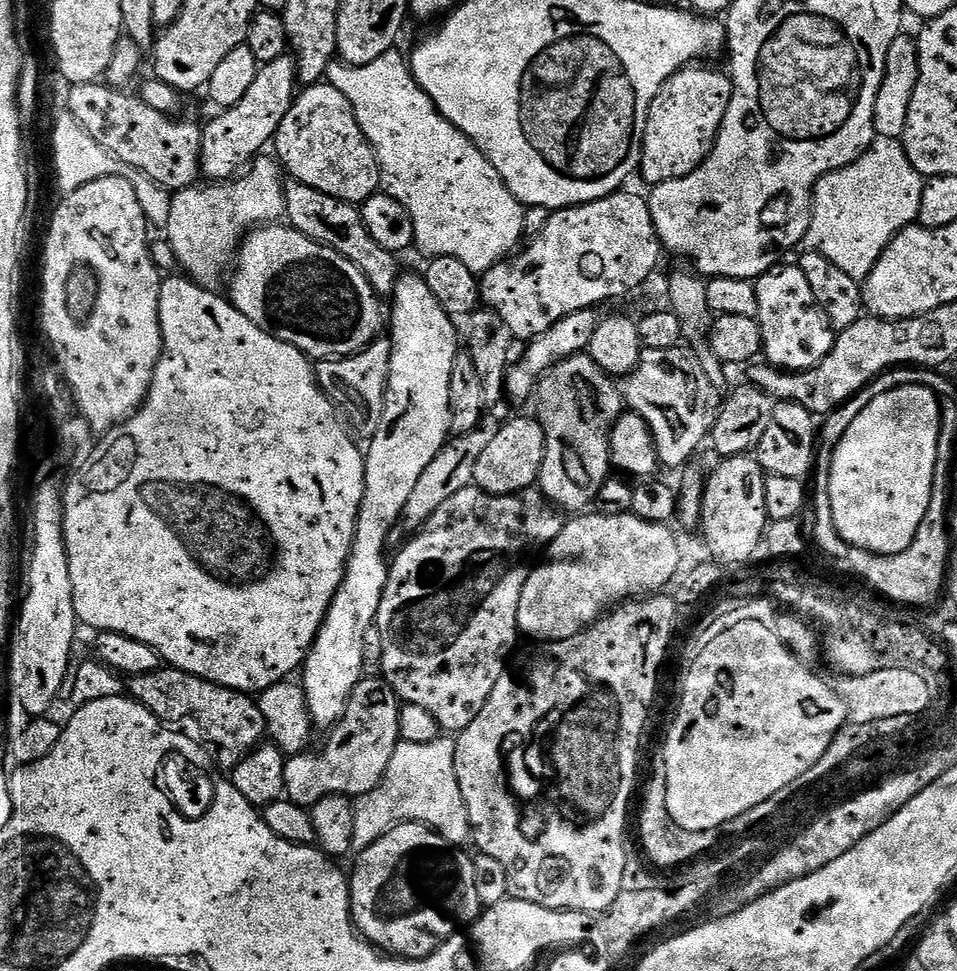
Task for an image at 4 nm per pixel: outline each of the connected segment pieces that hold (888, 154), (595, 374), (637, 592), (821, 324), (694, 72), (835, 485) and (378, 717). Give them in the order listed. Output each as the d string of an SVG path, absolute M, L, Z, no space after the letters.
M873 140L853 164L827 172L812 193L812 221L803 247L830 258L850 278L863 282L886 246L904 228L917 223L925 177L914 170L900 140Z
M581 354L563 360L540 379L539 400L538 419L544 431L539 491L557 509L572 512L568 514L583 513L595 505L598 490L609 479L608 433L621 415L622 397L613 377L602 371L591 356Z
M580 514L569 519L558 534L558 538L552 541L547 549L548 561L540 565L537 563L528 573L528 581L518 602L519 631L536 640L532 642L574 638L574 634L596 623L601 616L625 603L629 597L643 598L649 594L663 593L667 589L664 587L668 583L671 585L681 571L680 544L676 541L672 530L669 525L651 524L631 514L626 516Z
M799 263L775 264L758 277L755 285L763 359L785 372L805 372L818 366L830 354L838 333L830 326L822 306L818 306L818 298L814 298L814 290L810 290Z
M689 66L681 68L658 90L648 108L648 117L644 123L644 145L640 155L639 175L644 175L648 186L655 186L662 182L670 182L690 174L710 154L714 142L720 133L722 118L726 118L726 110L730 106L732 97L732 77L727 71L715 72L704 66Z
M904 384L889 392L880 392L852 421L844 437L836 444L836 453L828 468L830 506L834 526L845 545L856 550L893 556L902 554L916 540L918 526L926 518L934 482L940 437L940 402L937 393L920 384Z
M361 679L356 689L350 694L346 710L340 721L333 725L327 733L328 741L321 746L320 752L313 756L309 754L289 755L286 759L286 786L284 794L298 806L311 809L322 798L330 794L342 794L359 798L365 796L370 790L374 790L380 784L380 779L386 774L390 766L390 758L394 754L397 744L401 743L400 731L398 730L398 718L400 717L401 701L395 690L388 685L387 680Z

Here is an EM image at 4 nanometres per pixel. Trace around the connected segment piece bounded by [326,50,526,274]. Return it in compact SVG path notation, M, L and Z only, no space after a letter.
M393 50L366 66L333 62L328 68L326 80L353 104L358 126L376 152L382 191L390 198L398 198L398 202L406 206L410 222L414 222L415 251L420 251L424 258L458 258L458 262L463 262L477 274L490 271L495 264L517 251L516 243L524 232L525 205L510 194L506 182L502 182L498 170L494 170L486 154L482 154L482 150L478 150L466 134L459 132L420 89L405 53L403 56L400 50Z

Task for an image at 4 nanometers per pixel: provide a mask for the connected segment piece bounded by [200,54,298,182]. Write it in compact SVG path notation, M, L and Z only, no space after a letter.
M291 55L262 64L250 90L234 106L217 111L216 117L202 128L200 138L200 171L212 182L227 182L243 173L248 165L273 143L282 118L286 118L298 95L296 62Z

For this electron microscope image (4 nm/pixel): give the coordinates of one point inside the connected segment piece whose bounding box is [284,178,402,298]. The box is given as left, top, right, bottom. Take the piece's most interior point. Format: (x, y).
(335, 223)

